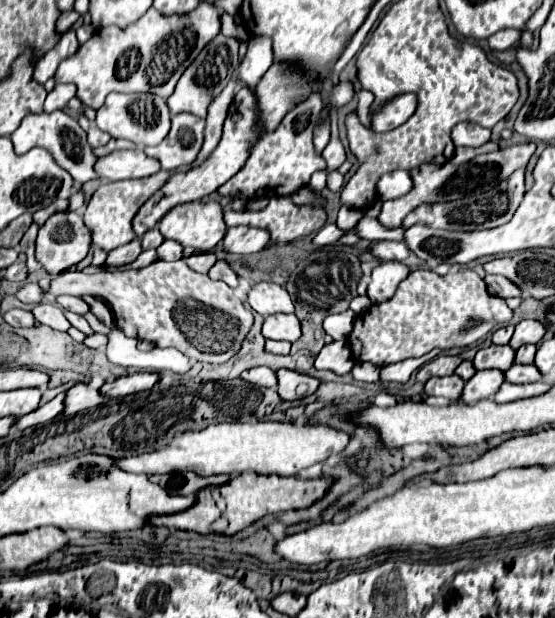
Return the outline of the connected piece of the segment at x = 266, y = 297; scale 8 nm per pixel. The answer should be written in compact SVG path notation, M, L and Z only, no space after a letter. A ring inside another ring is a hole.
M259 282L247 294L247 306L263 318L271 314L287 314L293 310L293 298L275 282Z

